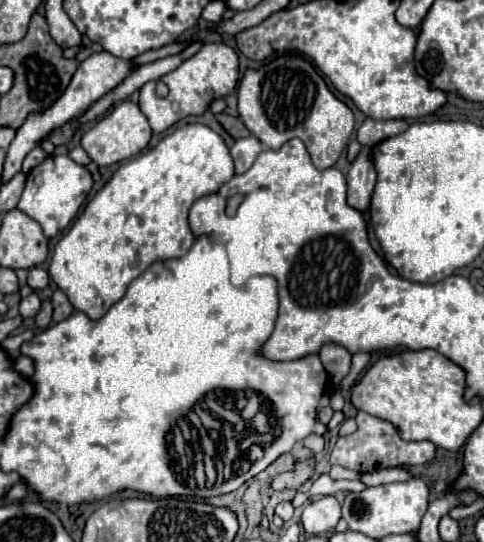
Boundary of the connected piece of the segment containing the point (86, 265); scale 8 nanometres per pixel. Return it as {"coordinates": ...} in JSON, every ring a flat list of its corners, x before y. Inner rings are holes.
{"coordinates":[[184,124,172,134,166,134,154,148,142,152,134,160,124,162,112,178,86,204,70,230,60,238,50,262,50,276,68,296,72,306,86,312,92,320,102,318,112,304,116,304,134,278,138,278,152,262,180,258,194,244,196,236,188,226,188,210,198,198,216,192,234,176,234,162,230,150,220,134,206,124]]}

